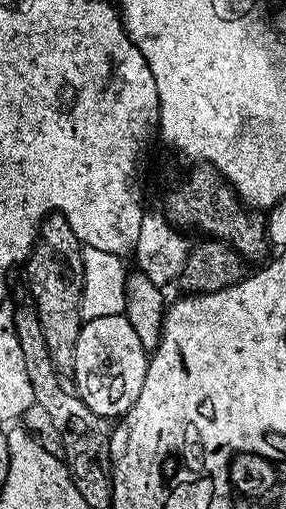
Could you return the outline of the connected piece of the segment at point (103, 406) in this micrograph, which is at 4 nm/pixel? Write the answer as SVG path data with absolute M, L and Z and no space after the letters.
M114 314L86 319L75 345L73 389L97 417L122 419L127 410L133 408L137 396L141 396L148 361L149 352L141 344L137 332L133 332L133 324L129 324L126 316Z

